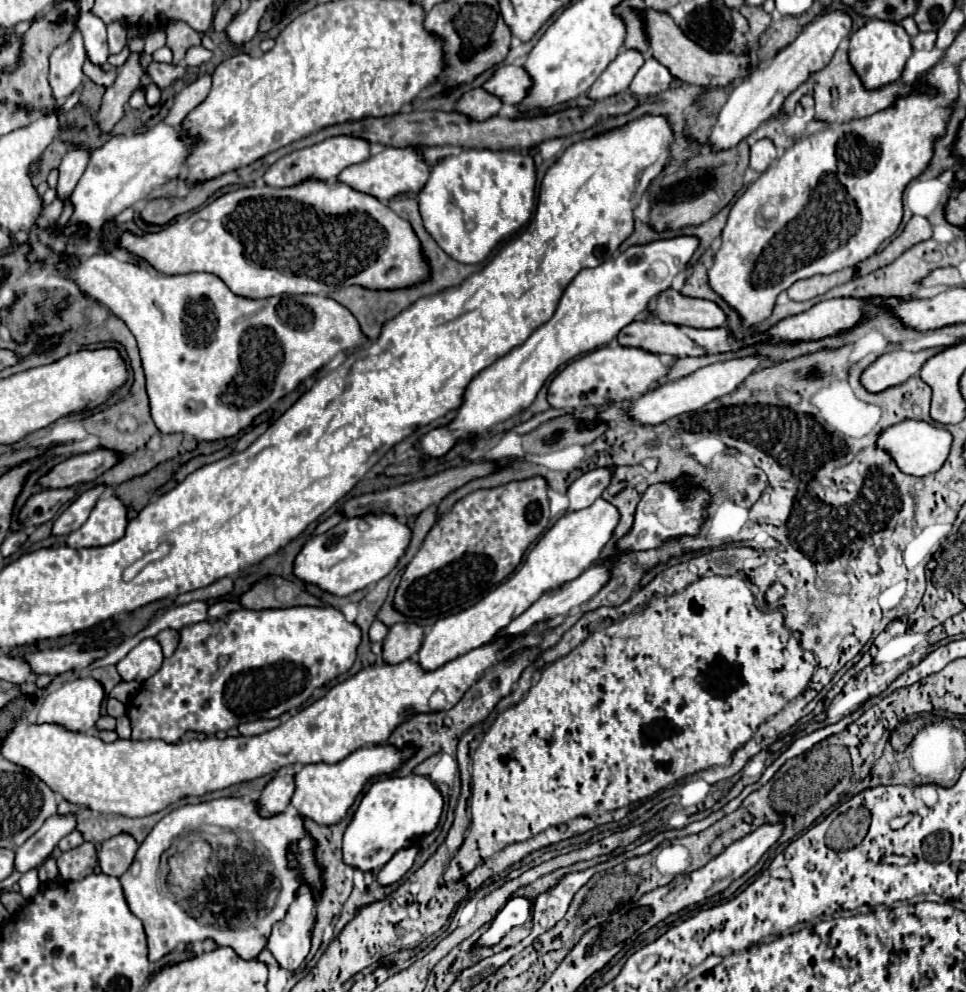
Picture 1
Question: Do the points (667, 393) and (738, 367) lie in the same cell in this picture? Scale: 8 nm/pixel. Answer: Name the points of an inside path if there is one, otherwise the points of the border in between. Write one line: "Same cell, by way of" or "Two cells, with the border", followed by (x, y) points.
Same cell, by way of (702, 381)

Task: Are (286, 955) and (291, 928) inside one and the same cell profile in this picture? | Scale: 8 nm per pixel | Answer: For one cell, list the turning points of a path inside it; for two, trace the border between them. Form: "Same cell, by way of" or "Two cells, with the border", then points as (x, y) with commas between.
Same cell, by way of (288, 941)

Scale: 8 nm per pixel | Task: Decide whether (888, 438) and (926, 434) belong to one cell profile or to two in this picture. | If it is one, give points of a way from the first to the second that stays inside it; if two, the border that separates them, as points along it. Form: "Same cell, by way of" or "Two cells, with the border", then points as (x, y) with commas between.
Same cell, by way of (907, 437)

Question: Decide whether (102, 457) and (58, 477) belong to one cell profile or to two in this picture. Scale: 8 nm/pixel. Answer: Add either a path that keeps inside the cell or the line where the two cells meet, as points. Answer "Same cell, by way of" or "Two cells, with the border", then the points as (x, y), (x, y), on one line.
Same cell, by way of (79, 463)

